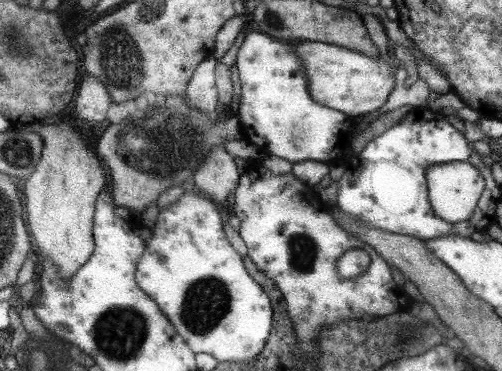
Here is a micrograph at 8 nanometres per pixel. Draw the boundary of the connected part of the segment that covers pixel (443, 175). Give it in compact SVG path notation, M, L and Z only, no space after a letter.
M468 160L431 166L430 170L427 170L427 181L430 204L434 206L438 216L450 221L451 224L469 220L473 216L481 193L485 190L485 179Z

